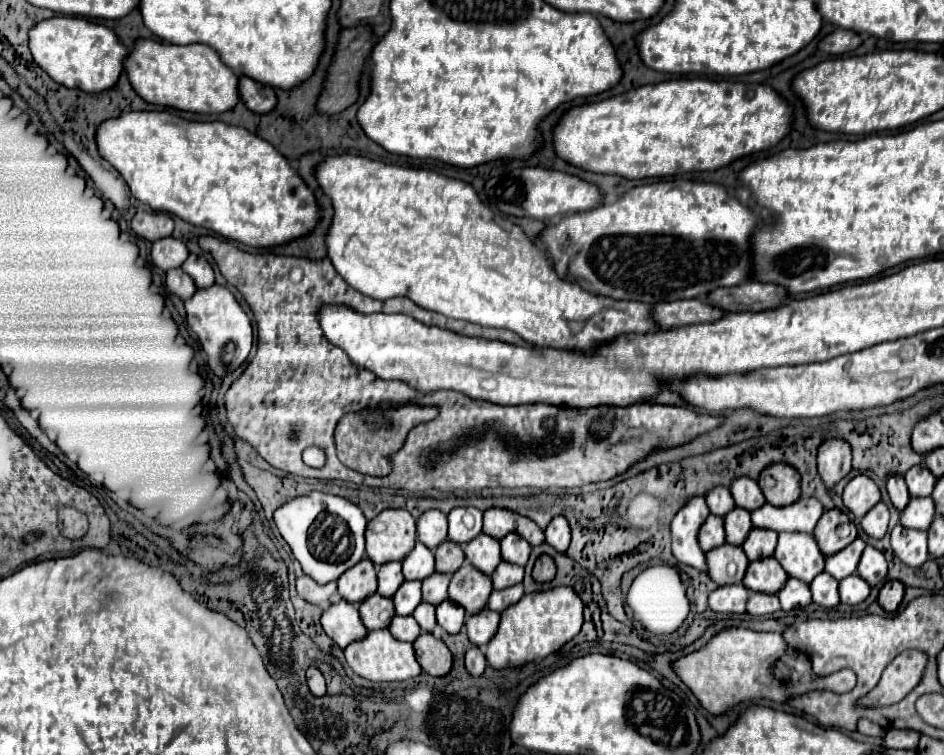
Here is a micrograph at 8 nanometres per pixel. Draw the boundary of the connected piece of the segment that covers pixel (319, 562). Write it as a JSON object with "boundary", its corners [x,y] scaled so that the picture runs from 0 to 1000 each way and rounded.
{"boundary":[[[329,650],[327,656],[313,658],[298,669],[289,679],[289,687],[298,711],[308,725],[310,738],[336,772],[357,770],[361,759],[365,759],[372,748],[380,746],[387,738],[385,706],[389,698],[389,687],[382,674],[370,661]]]}

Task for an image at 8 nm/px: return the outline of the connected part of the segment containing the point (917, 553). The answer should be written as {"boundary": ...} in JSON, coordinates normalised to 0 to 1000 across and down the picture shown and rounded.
{"boundary":[[[948,695],[944,701],[944,725],[963,751],[976,751],[982,743],[982,706]]]}

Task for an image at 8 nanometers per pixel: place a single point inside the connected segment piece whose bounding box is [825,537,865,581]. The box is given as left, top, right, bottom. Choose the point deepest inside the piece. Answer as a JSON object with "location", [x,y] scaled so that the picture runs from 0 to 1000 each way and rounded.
{"location":[894,746]}

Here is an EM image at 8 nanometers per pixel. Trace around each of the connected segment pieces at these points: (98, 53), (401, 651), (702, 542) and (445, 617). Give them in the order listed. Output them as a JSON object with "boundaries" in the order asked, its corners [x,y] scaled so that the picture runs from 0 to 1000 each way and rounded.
{"boundaries":[[[[54,23],[41,28],[31,41],[31,65],[37,83],[63,113],[105,123],[115,118],[130,94],[135,62],[128,60],[118,38],[88,23]]],[[[412,833],[389,836],[389,844],[385,844],[385,849],[376,849],[376,852],[368,854],[365,873],[378,894],[393,899],[393,902],[427,902],[427,899],[435,899],[446,891],[446,881],[440,873],[438,854],[418,849],[418,844],[414,844]]],[[[755,679],[749,685],[749,690],[745,690],[743,701],[740,701],[740,725],[745,730],[753,730],[760,722],[768,719],[768,701],[766,701],[766,687],[757,685]]],[[[469,796],[469,801],[463,801],[463,825],[474,836],[474,838],[486,838],[490,830],[493,812],[482,801],[480,796]]]]}

